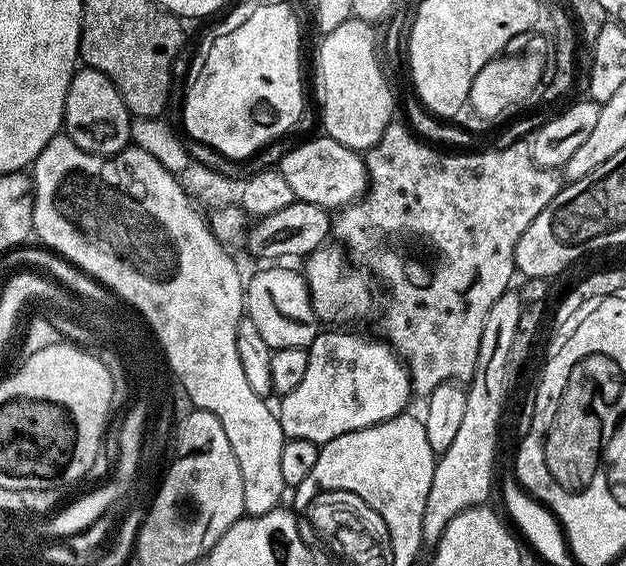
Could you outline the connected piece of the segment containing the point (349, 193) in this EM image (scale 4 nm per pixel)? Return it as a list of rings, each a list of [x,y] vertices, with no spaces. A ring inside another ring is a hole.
[[[325,136],[310,138],[299,146],[291,145],[290,151],[278,161],[276,168],[288,179],[297,201],[320,204],[331,212],[357,202],[368,185],[365,157],[359,151]]]

